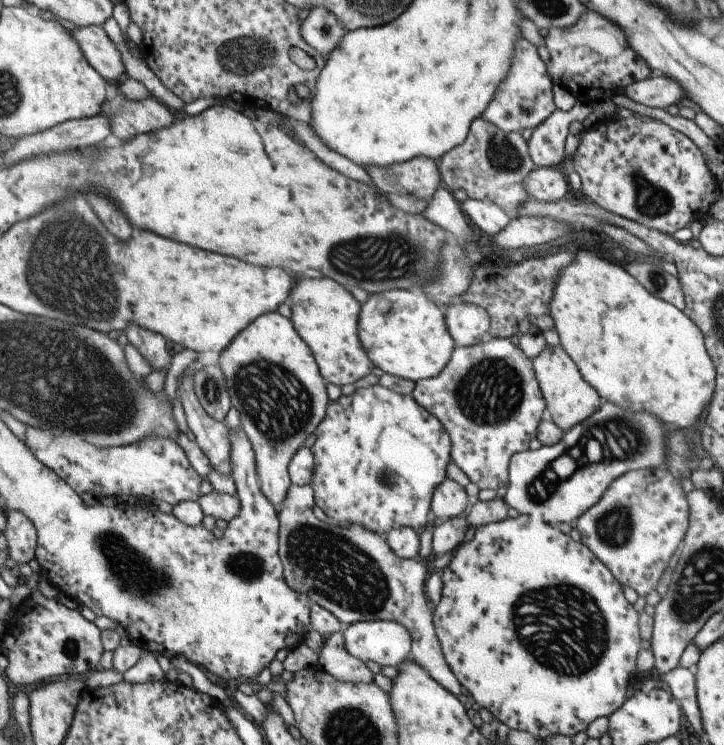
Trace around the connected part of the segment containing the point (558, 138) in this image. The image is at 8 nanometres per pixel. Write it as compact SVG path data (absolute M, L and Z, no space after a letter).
M575 101L567 111L555 109L536 126L526 140L528 153L535 167L550 167L564 159L564 142L568 126L573 121L587 118L592 112L592 105Z

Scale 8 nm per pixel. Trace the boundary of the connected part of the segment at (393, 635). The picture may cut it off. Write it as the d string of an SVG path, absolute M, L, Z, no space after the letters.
M382 620L354 622L343 627L342 635L348 653L363 662L372 660L378 666L397 667L397 664L410 658L412 638L399 623Z

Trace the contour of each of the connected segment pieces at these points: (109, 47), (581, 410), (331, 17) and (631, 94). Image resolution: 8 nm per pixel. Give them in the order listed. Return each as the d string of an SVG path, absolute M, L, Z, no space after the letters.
M68 25L69 32L77 41L85 60L110 85L124 78L122 54L115 43L107 36L102 25L73 27Z
M549 346L532 359L532 367L541 396L544 400L545 413L559 430L569 430L593 414L601 404L600 396L579 374L575 363L558 346Z
M322 6L311 7L307 17L300 24L303 40L324 58L338 46L346 32L346 28L338 23L335 15Z
M665 75L647 77L631 83L621 94L635 103L652 109L666 109L667 106L676 105L679 100L686 98L683 87Z

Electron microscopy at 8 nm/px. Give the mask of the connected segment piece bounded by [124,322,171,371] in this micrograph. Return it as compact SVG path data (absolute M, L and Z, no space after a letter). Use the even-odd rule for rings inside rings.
M129 322L124 334L128 343L131 343L141 358L150 364L152 371L166 370L170 365L171 357L166 348L167 340L164 336Z

